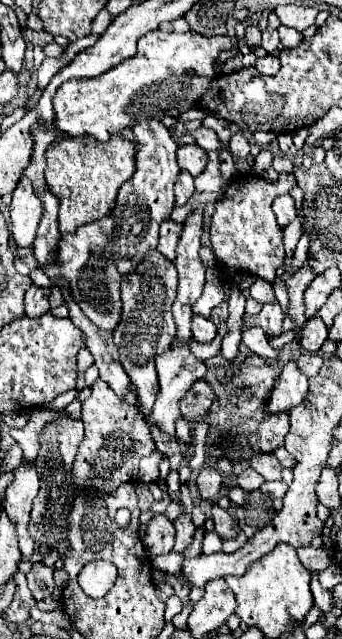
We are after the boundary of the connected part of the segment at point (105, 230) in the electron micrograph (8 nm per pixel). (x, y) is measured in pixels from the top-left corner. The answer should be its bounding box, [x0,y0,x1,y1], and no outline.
[44,119,180,331]

